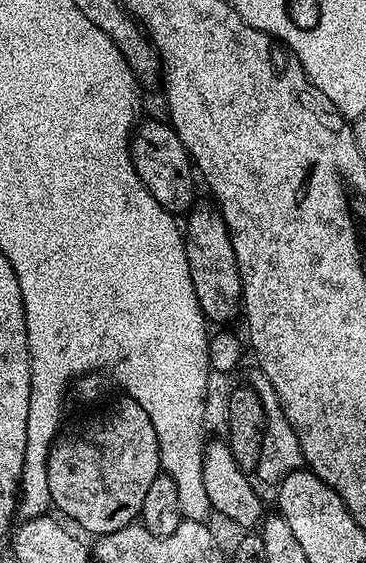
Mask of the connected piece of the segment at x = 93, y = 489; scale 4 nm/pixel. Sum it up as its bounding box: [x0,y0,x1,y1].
[48,397,162,536]

